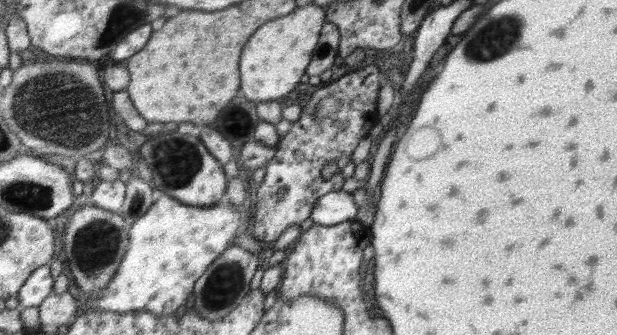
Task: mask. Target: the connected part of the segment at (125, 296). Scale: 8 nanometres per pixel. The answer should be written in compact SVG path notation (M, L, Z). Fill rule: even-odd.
M162 195L154 206L130 226L130 247L122 258L121 265L113 281L101 291L92 293L86 300L82 314L92 312L126 312L146 310L154 315L174 314L178 307L186 303L190 293L196 288L196 281L216 262L229 247L237 241L236 233L240 227L240 208L232 204L218 204L217 206L193 206L179 202L169 195Z

